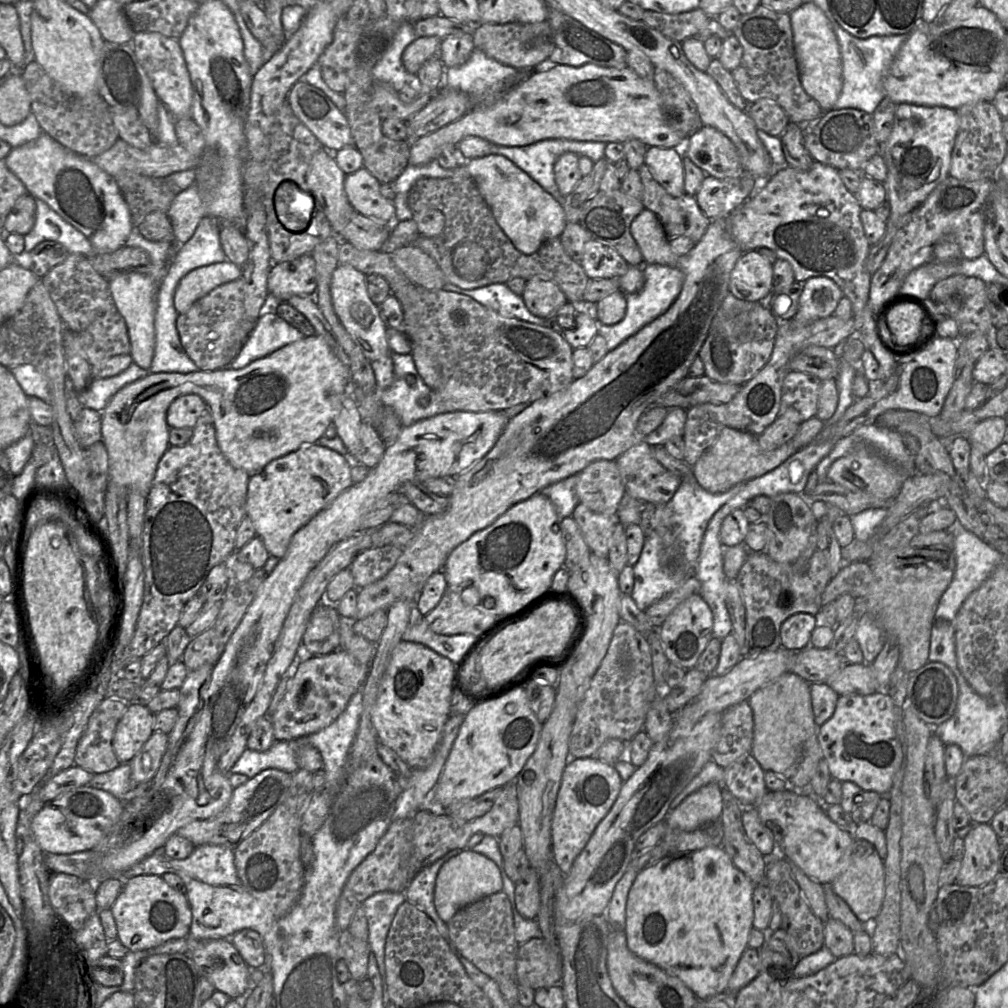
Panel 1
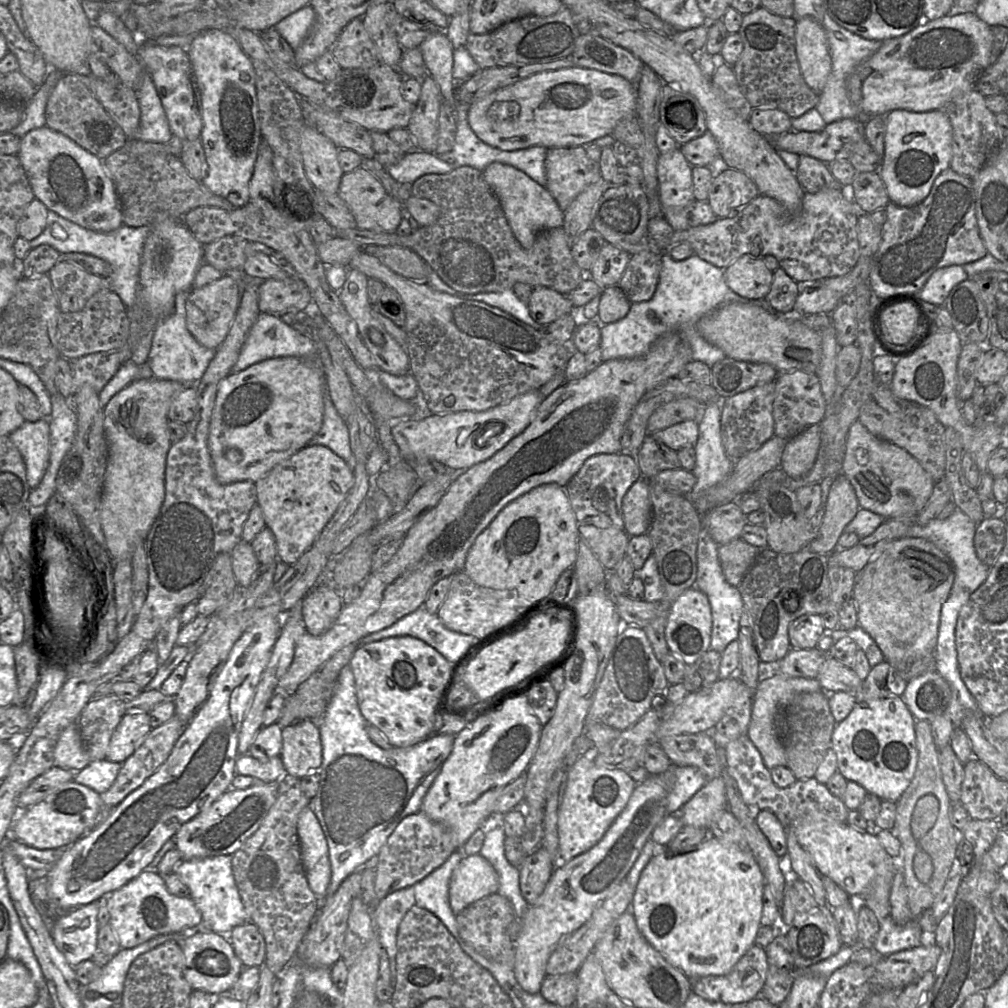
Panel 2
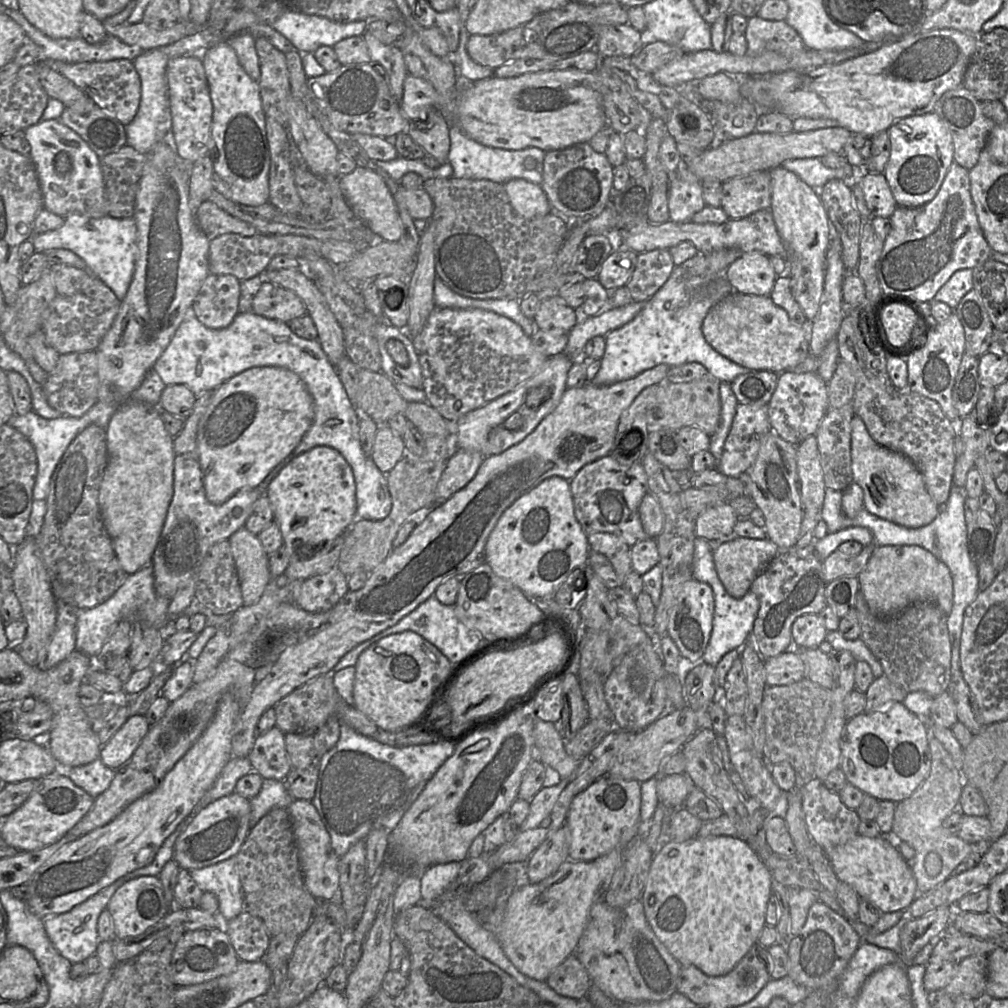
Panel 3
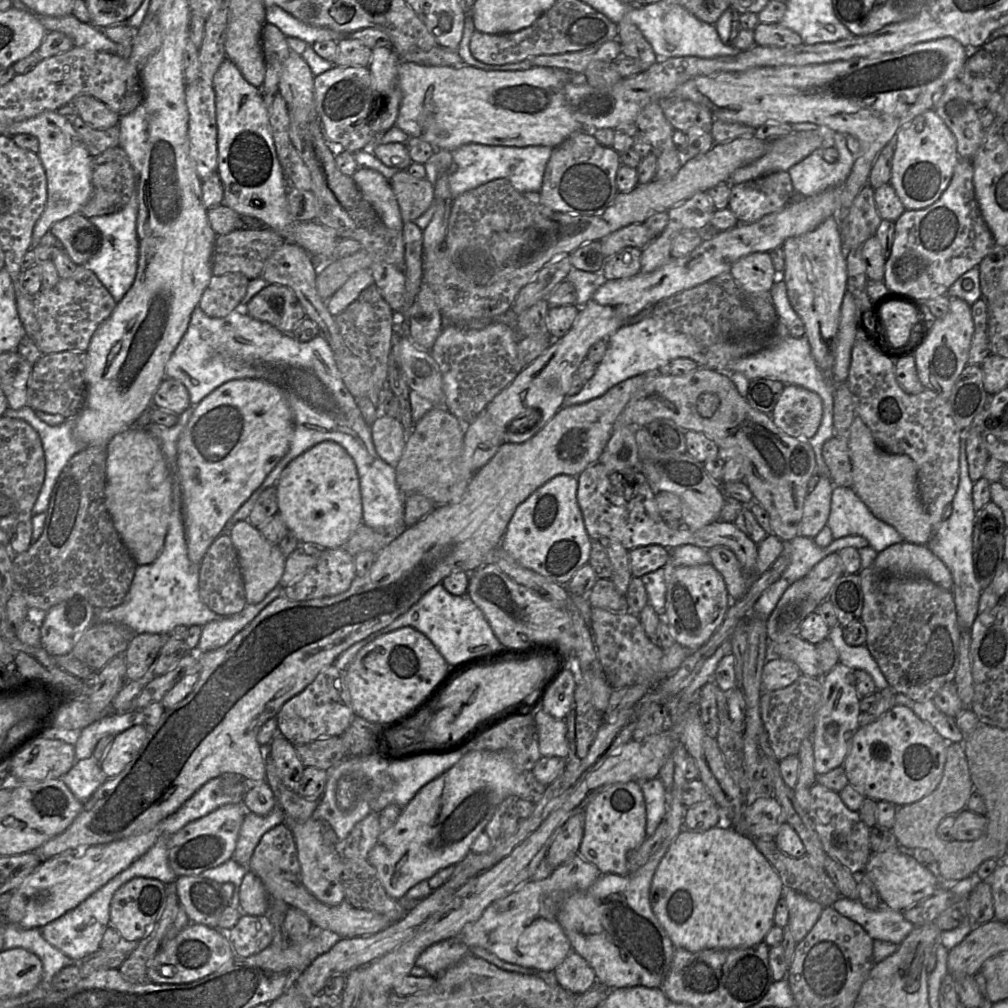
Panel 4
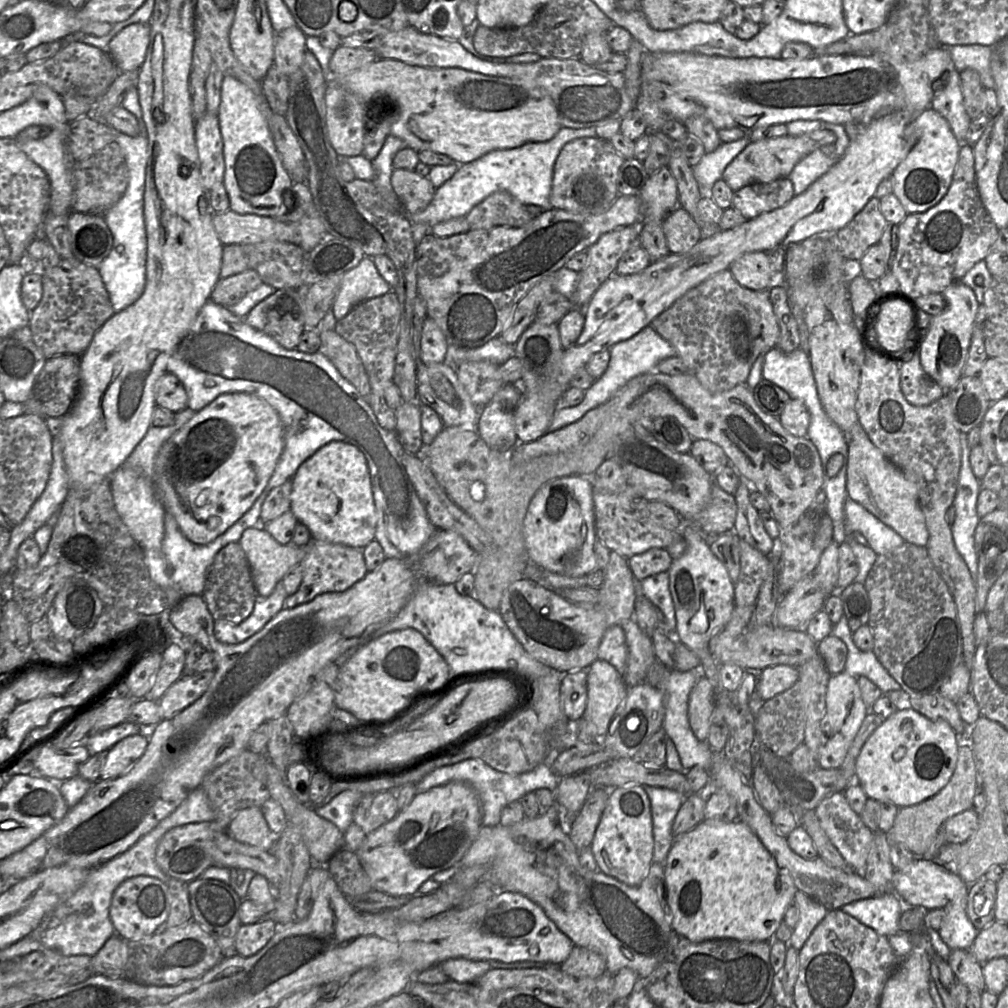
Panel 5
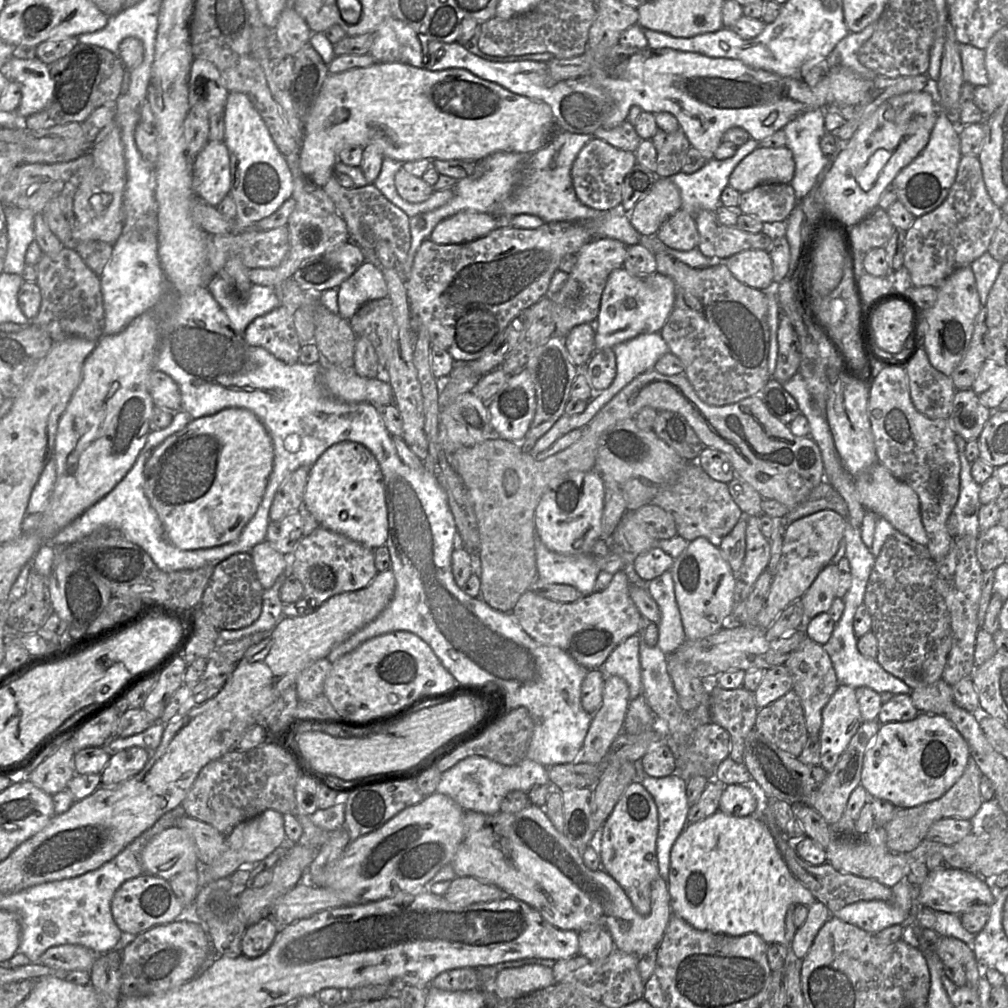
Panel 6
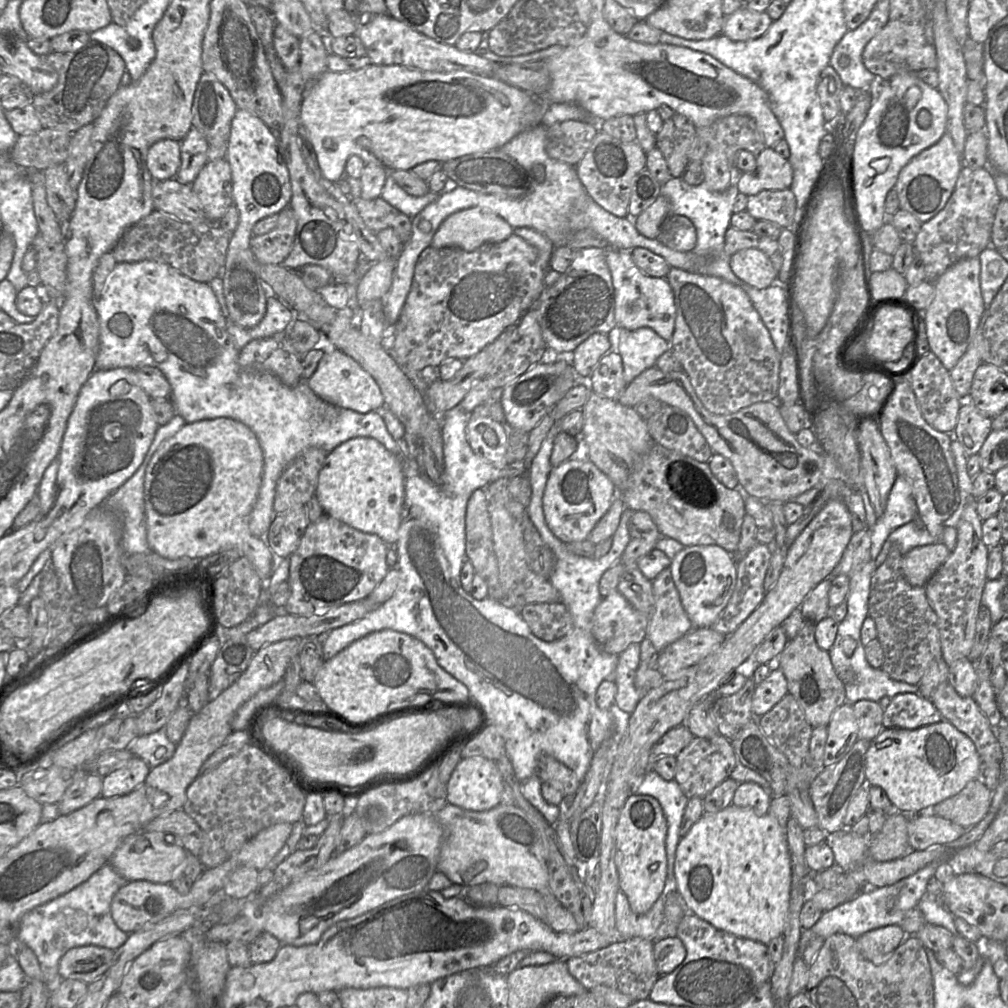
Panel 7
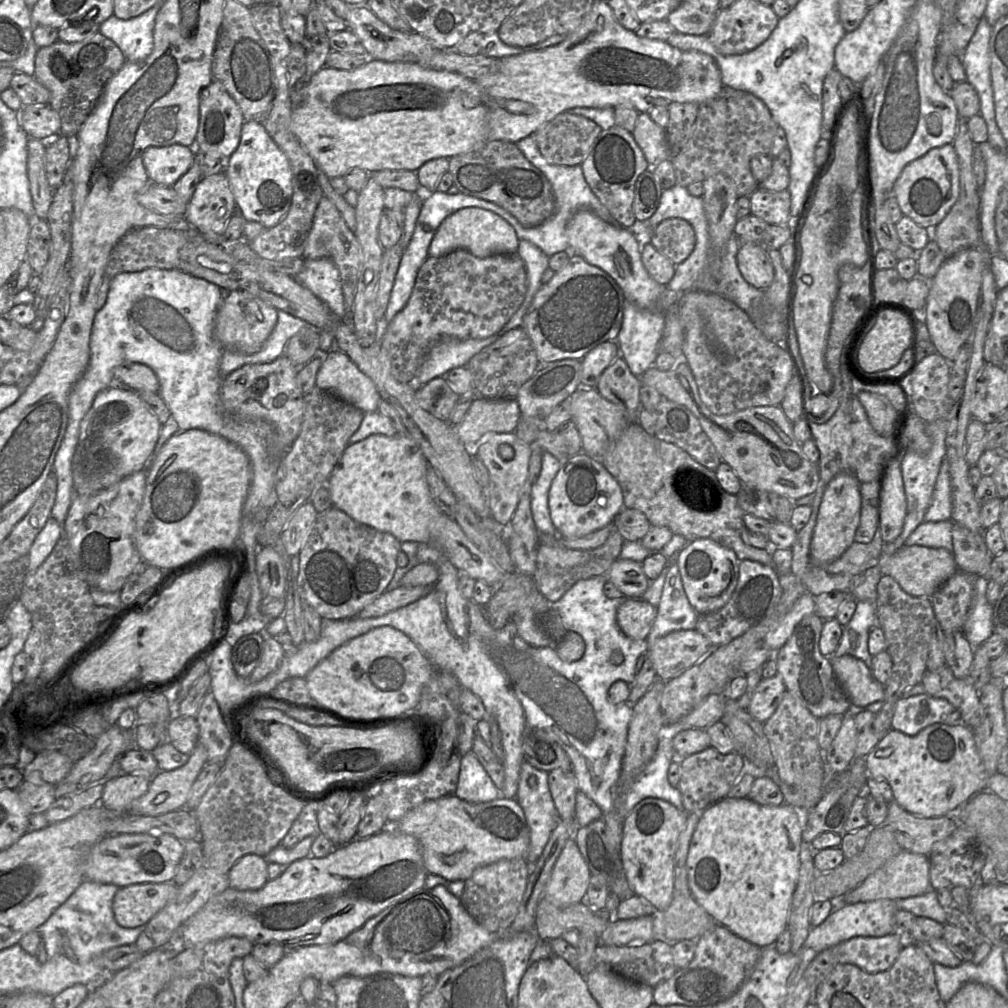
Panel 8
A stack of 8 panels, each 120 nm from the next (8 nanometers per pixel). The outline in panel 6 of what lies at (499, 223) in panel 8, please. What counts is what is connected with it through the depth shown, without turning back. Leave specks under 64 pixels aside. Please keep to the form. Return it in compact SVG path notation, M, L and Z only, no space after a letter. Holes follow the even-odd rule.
M465 211L439 222L429 238L436 244L461 244L483 237L497 226L494 215Z

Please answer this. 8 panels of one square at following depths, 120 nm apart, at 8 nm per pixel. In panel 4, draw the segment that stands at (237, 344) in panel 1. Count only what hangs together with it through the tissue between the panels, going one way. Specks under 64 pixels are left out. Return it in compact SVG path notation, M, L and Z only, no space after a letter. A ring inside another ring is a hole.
M241 273L212 275L198 307L209 317L221 318L230 314L244 298L249 279Z

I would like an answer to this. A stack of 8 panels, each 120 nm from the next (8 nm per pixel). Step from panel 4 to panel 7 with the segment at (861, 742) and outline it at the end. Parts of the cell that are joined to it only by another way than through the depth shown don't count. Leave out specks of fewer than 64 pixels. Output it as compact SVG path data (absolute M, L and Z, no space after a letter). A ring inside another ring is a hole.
M945 720L914 730L885 728L871 741L866 753L866 782L882 788L893 806L903 814L918 814L955 796L970 781L978 778L980 770L981 760L972 740Z

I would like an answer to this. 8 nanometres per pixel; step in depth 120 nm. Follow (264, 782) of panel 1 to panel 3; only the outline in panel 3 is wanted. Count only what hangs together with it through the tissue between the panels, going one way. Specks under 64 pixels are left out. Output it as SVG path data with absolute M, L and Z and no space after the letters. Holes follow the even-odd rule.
M236 791L219 798L194 813L174 845L173 859L181 869L193 870L210 866L236 856L250 829L250 800Z

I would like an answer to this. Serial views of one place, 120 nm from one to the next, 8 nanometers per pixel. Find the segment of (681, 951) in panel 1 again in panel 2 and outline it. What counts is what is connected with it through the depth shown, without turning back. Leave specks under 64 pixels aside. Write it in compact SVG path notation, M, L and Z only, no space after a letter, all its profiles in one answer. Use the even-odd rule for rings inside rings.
M709 835L701 843L691 847L685 847L679 851L671 851L664 845L656 845L656 855L652 857L641 873L635 889L631 909L633 910L637 927L645 939L658 950L670 964L680 969L689 978L726 975L755 944L756 935L761 926L764 886L765 877L749 849L723 843L712 835Z

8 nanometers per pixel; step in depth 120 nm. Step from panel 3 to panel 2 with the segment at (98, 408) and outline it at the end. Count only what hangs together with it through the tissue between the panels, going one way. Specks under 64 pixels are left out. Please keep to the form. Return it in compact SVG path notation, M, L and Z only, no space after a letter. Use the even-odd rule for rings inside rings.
M48 418L35 422L25 421L9 438L21 453L30 489L43 479L50 457L50 425Z

